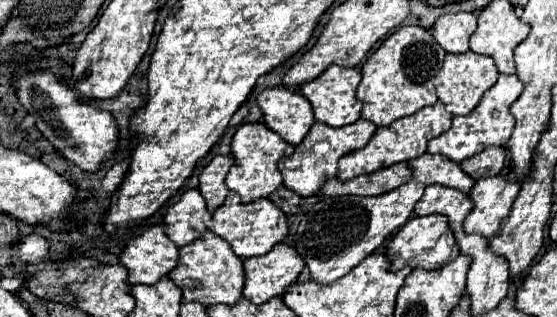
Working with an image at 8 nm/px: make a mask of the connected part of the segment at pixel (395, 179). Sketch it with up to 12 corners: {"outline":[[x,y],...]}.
{"outline":[[408,163],[330,179],[318,195],[380,195],[412,179]]}

